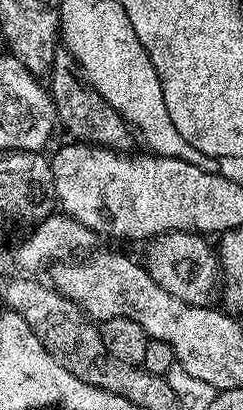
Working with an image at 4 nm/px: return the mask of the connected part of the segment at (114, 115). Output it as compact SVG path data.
M64 46L57 47L54 54L51 73L47 77L46 87L51 95L52 104L56 108L56 119L61 129L69 132L71 139L85 144L97 144L115 152L131 153L137 137L129 123L120 116L118 110L107 102L81 75L81 66L74 54Z

